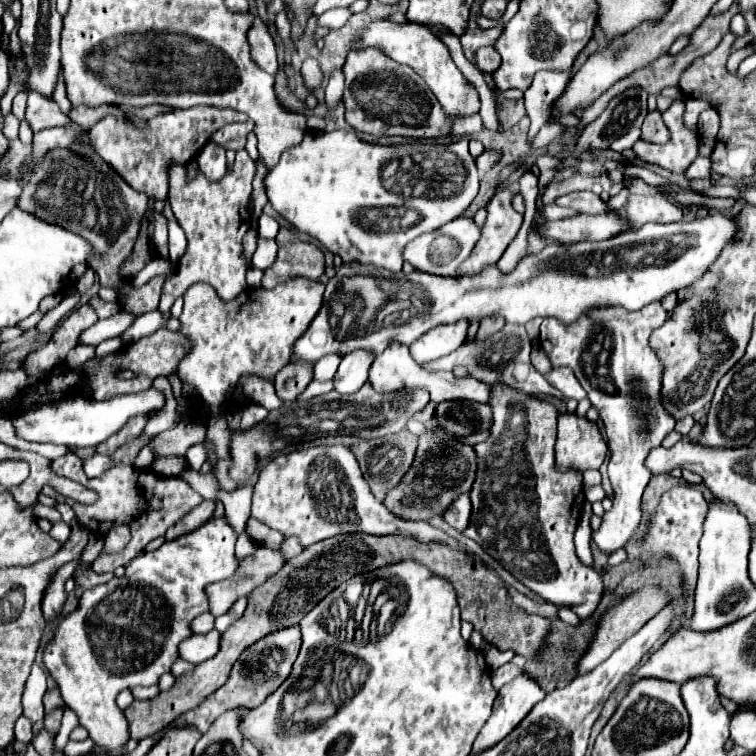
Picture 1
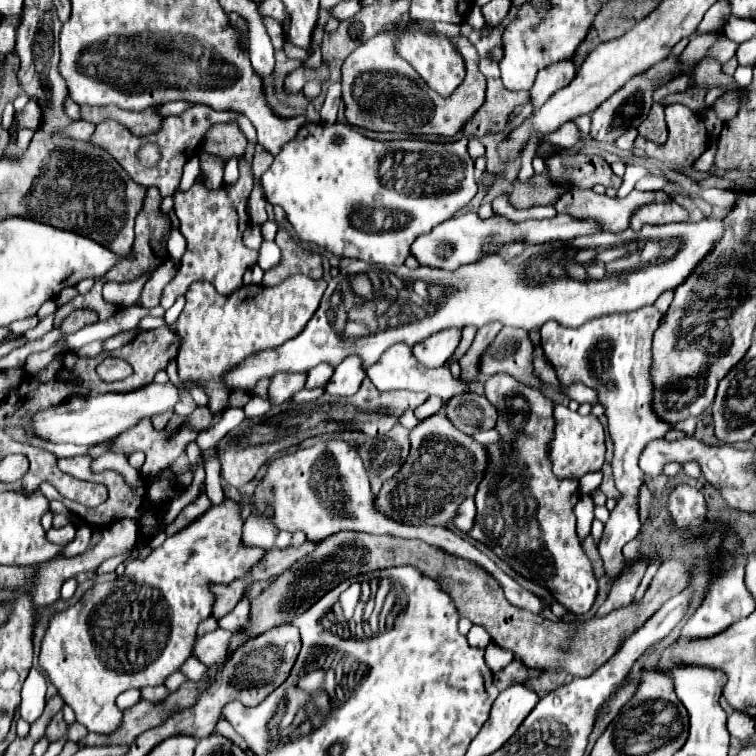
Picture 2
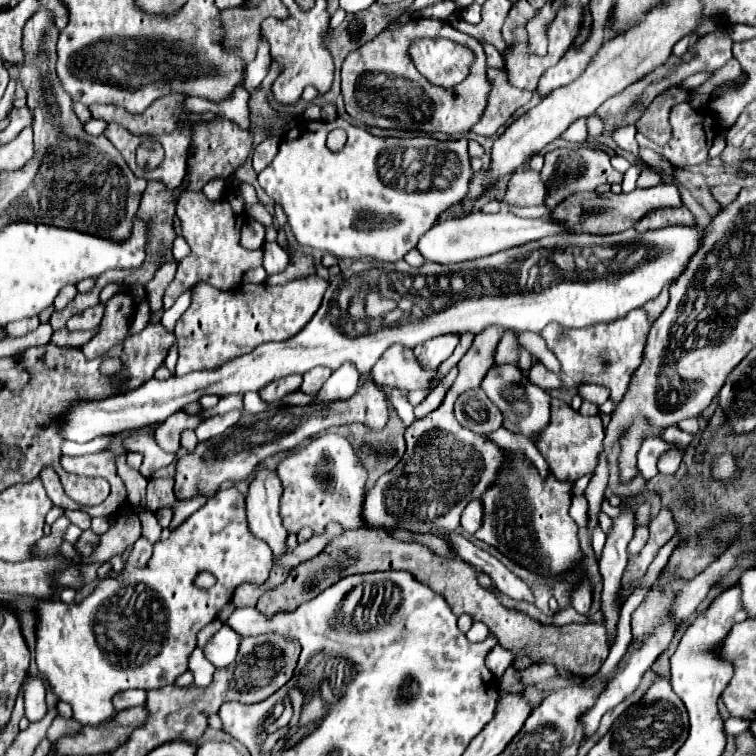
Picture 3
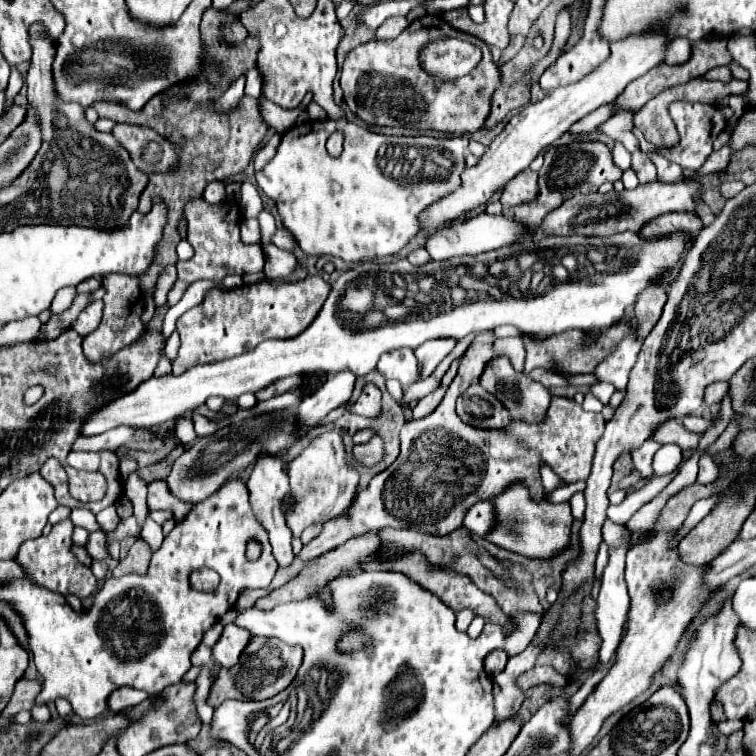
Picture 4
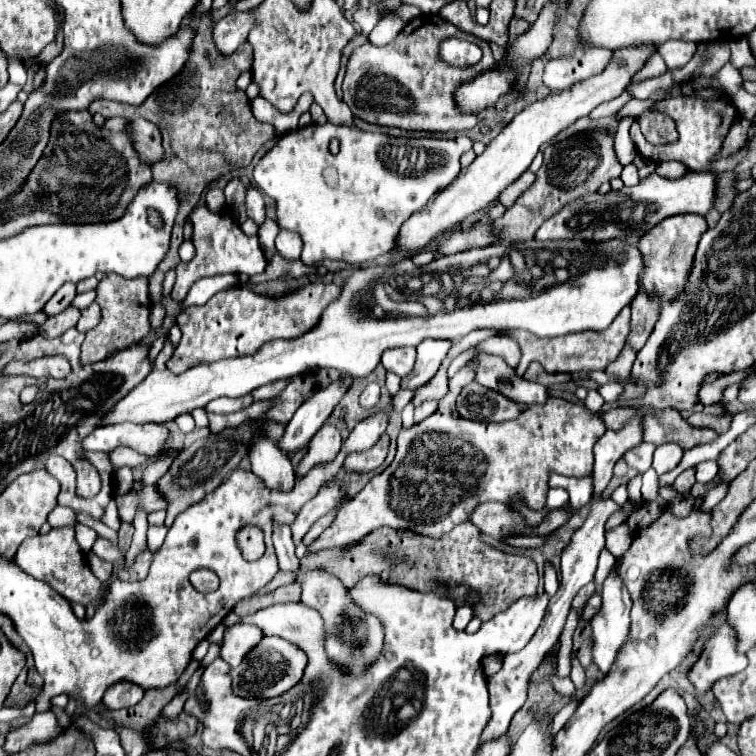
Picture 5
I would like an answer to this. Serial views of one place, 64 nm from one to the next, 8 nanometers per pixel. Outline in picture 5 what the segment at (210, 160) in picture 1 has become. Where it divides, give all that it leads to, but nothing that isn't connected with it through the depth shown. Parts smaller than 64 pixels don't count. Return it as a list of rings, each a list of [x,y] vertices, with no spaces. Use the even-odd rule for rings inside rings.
[[[208,188],[206,190],[206,206],[212,212],[220,212],[224,208],[224,192],[220,188]]]

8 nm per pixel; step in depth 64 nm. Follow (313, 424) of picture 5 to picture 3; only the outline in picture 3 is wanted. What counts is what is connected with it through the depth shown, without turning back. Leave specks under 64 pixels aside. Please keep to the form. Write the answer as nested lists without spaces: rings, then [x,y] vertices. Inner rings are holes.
[[[344,362],[338,370],[332,372],[332,376],[320,388],[314,402],[328,404],[334,400],[348,400],[350,396],[354,396],[358,380],[360,380],[360,374],[358,374],[356,366],[352,362]]]

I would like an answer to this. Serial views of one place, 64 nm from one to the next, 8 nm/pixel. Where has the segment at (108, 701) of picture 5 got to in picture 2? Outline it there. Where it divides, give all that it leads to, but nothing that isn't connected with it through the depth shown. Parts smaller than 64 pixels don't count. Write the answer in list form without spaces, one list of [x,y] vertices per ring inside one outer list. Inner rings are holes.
[[[126,690],[126,692],[122,692],[122,694],[118,696],[116,704],[118,704],[120,710],[126,710],[126,708],[134,706],[138,700],[140,700],[140,692],[138,692],[138,690]]]

